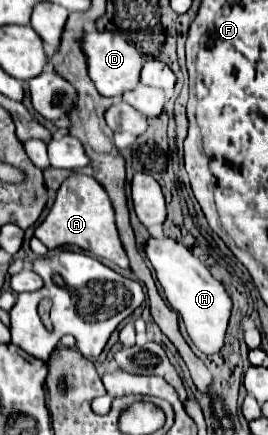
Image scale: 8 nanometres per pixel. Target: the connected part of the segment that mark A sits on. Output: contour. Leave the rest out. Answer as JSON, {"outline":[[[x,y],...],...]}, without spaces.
{"outline":[[[71,174],[61,188],[57,190],[57,200],[47,214],[47,218],[37,226],[35,236],[49,248],[61,248],[61,246],[77,246],[83,252],[89,252],[91,256],[117,264],[119,268],[129,268],[127,252],[121,244],[117,226],[115,226],[115,210],[113,204],[105,192],[105,188],[93,178],[85,174]]]}

